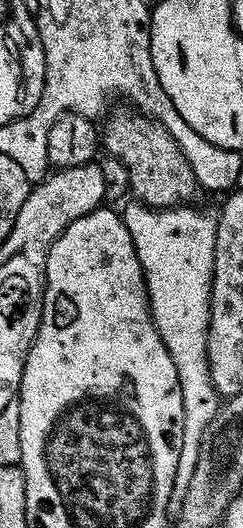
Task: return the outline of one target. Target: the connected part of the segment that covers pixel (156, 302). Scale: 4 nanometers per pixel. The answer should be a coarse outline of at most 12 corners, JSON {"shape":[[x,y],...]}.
{"shape":[[122,206],[183,400],[179,477],[221,404],[207,362],[217,217]]}

